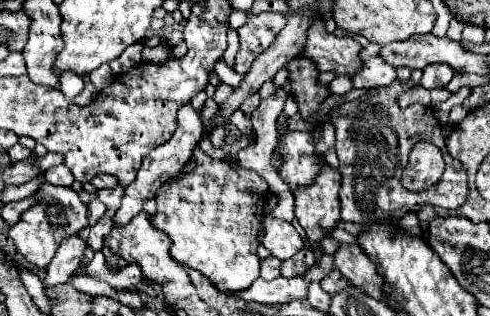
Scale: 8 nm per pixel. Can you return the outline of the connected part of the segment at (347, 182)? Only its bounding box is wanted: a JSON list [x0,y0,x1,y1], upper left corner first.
[330,79,468,225]

